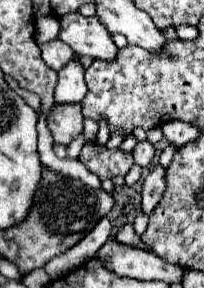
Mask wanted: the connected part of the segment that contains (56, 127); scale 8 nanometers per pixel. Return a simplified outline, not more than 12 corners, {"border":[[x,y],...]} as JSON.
{"border":[[78,106],[50,112],[54,142],[68,146],[84,130]]}

